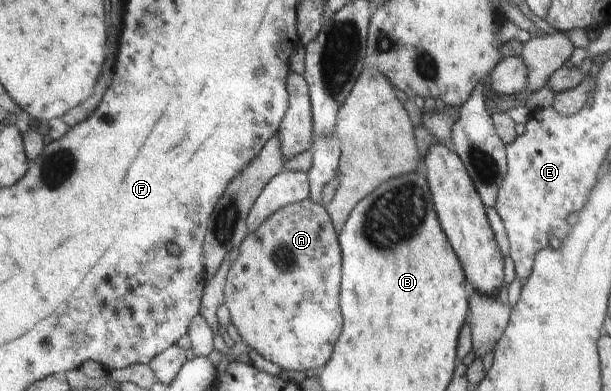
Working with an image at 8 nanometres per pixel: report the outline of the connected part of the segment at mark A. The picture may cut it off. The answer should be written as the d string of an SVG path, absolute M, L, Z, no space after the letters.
M310 199L294 204L289 204L275 212L254 234L248 234L243 243L239 246L241 250L239 259L235 265L228 270L224 288L224 303L230 309L231 320L244 343L247 343L260 356L280 366L282 370L305 370L319 371L324 368L333 357L336 342L342 336L345 326L345 318L341 311L341 286L343 281L343 252L339 234L327 208L319 205Z

